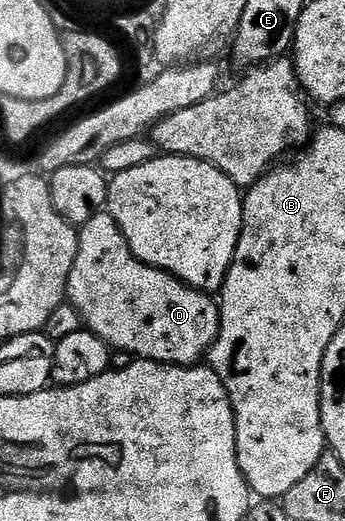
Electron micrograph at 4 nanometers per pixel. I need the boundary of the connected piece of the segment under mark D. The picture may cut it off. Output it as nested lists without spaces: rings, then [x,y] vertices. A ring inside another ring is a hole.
[[[106,211],[95,213],[85,225],[79,226],[78,229],[78,255],[74,259],[74,267],[70,271],[70,279],[68,280],[67,300],[78,311],[83,328],[89,329],[94,335],[98,335],[98,339],[102,339],[108,344],[109,349],[119,351],[125,349],[131,356],[136,359],[146,361],[160,361],[164,365],[194,365],[197,364],[211,349],[217,337],[220,335],[220,306],[209,294],[191,289],[186,283],[179,281],[177,277],[173,277],[171,273],[154,268],[153,265],[142,263],[134,255],[134,251],[130,251],[130,247],[126,243],[126,239],[122,235],[122,231],[118,227],[118,223],[114,223],[114,219]]]

